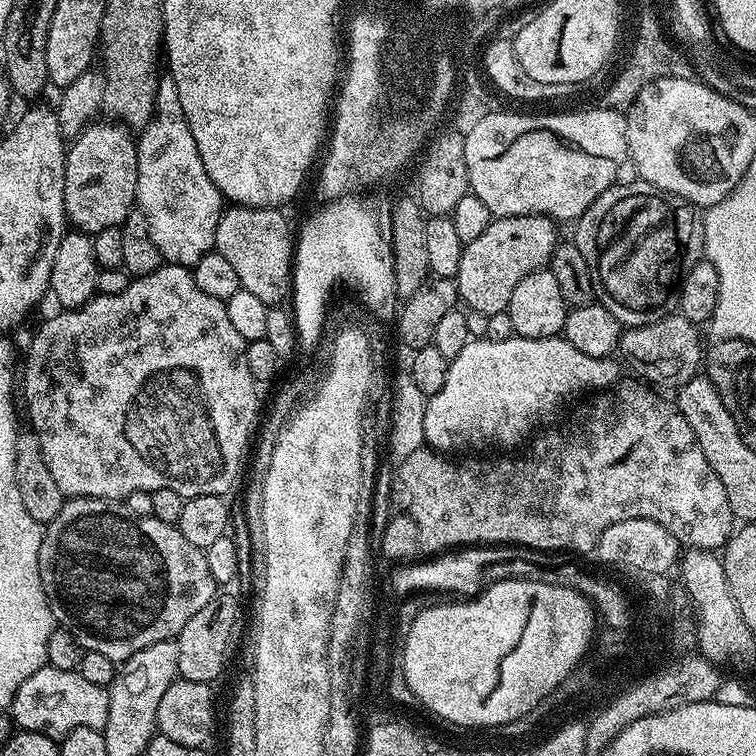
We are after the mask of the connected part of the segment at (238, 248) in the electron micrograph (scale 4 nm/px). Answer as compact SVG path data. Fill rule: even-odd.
M228 206L220 214L216 231L215 251L230 262L238 274L243 291L262 298L269 306L280 306L289 299L293 287L294 240L288 237L288 220L280 208L245 208Z

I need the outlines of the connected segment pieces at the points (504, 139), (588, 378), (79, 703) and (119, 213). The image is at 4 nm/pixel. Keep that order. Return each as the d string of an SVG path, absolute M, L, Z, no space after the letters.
M597 112L595 114L574 114L568 116L563 114L561 118L552 116L549 120L527 120L524 117L517 116L489 116L483 123L476 128L475 132L466 132L464 145L466 146L466 174L468 175L468 186L471 195L482 198L486 206L492 211L493 217L502 216L548 216L551 220L563 222L575 222L586 209L592 205L594 198L598 198L606 189L617 183L624 167L624 161L629 159L628 155L628 126L622 124L604 124L606 118L600 118L604 114Z
M513 334L508 340L476 339L477 338L469 339L468 344L462 346L462 354L458 354L458 358L454 358L449 363L446 383L442 385L442 390L438 390L438 394L428 397L426 422L424 423L424 444L441 454L452 454L455 448L484 448L487 444L501 444L501 446L504 447L501 449L504 450L511 449L508 448L511 444L521 443L520 445L523 445L525 441L537 431L535 428L538 427L539 424L546 423L571 396L576 396L579 392L588 392L591 388L600 388L596 390L611 389L613 385L617 383L617 381L615 382L616 375L619 374L621 368L619 363L617 363L618 365L615 364L615 359L607 356L603 356L602 358L590 358L590 354L582 354L582 350L574 350L574 346L570 346L570 342L565 340L563 335L551 336L550 338L526 338L525 336Z
M47 666L34 670L34 674L30 674L30 678L26 678L26 682L18 686L18 694L14 694L10 705L10 719L17 729L46 734L53 738L62 738L70 730L79 728L102 730L106 726L106 714L110 714L107 688L94 686L94 682L86 682L86 678L82 678L79 671L58 670Z
M104 118L101 124L89 123L67 145L64 214L73 229L95 234L107 228L119 228L133 211L138 190L136 142L137 137L127 124Z

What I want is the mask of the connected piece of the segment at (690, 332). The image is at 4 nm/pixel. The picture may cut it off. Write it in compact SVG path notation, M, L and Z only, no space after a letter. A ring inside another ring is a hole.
M673 314L658 318L658 322L625 327L620 334L618 352L619 355L624 355L623 363L628 363L641 376L641 381L652 386L661 384L664 388L678 390L701 371L700 332L701 329L689 322L685 316Z

